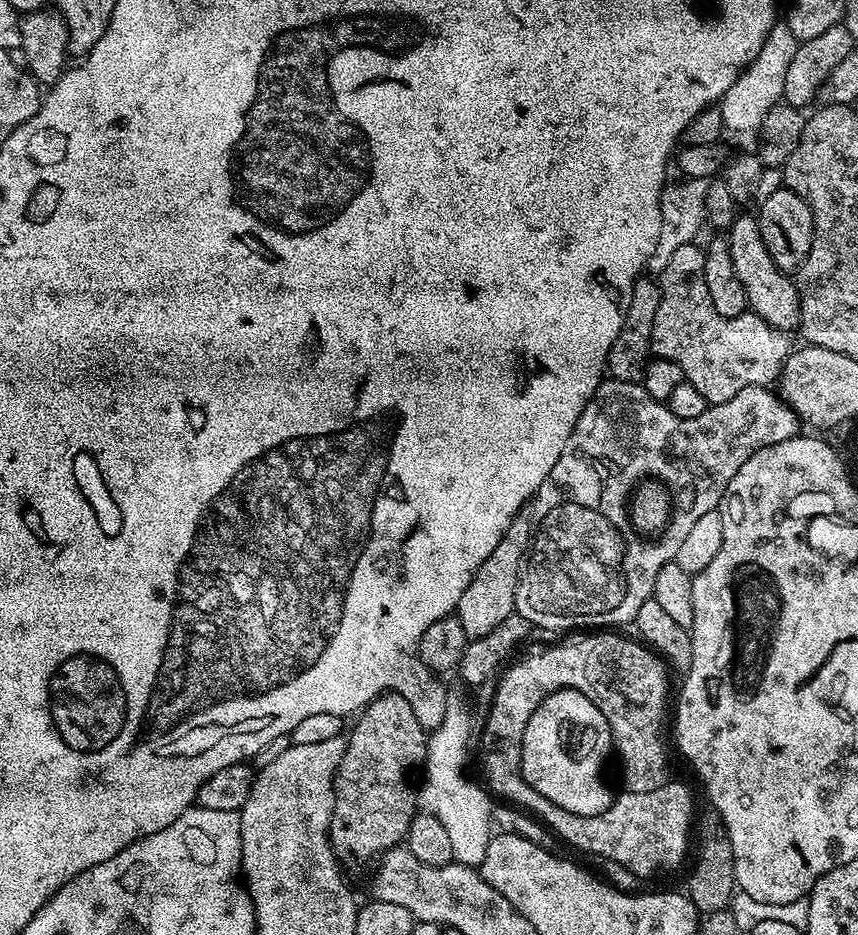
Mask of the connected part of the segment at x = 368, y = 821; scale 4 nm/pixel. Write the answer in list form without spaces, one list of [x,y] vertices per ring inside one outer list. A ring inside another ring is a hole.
[[[386,692],[376,697],[362,709],[359,713],[356,725],[347,733],[346,739],[348,745],[346,746],[346,754],[342,754],[342,762],[336,771],[336,781],[334,782],[334,810],[332,811],[332,821],[328,827],[328,841],[332,843],[332,850],[336,854],[337,861],[348,864],[368,864],[371,865],[373,861],[384,855],[385,852],[391,848],[403,845],[405,843],[408,831],[410,830],[410,822],[416,816],[418,811],[418,792],[414,787],[412,788],[412,771],[419,769],[423,765],[424,757],[428,754],[428,742],[426,739],[426,725],[418,722],[418,714],[416,708],[410,706],[410,702],[406,698],[402,698],[399,692]]]

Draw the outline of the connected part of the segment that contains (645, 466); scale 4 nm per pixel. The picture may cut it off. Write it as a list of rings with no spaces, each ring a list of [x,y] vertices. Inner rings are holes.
[[[605,378],[601,380],[598,390],[600,391],[600,402],[606,402],[606,406],[612,406],[616,410],[614,414],[618,418],[614,418],[612,430],[604,430],[602,422],[598,424],[598,420],[596,420],[596,416],[592,412],[594,408],[590,406],[590,402],[586,402],[586,410],[582,410],[582,414],[570,434],[570,438],[566,438],[566,446],[562,446],[562,454],[558,454],[558,462],[554,462],[554,470],[550,470],[546,482],[542,482],[542,486],[530,501],[530,509],[532,508],[532,512],[530,511],[532,542],[528,545],[528,550],[524,557],[524,567],[521,568],[520,577],[518,578],[515,615],[526,618],[529,625],[535,627],[537,624],[540,628],[604,630],[609,626],[616,626],[612,624],[631,625],[636,619],[638,609],[642,607],[642,602],[652,599],[654,578],[658,578],[658,570],[662,570],[662,566],[675,561],[678,549],[682,546],[682,541],[690,535],[690,530],[696,525],[698,518],[702,518],[702,514],[710,514],[719,509],[720,502],[724,499],[724,491],[728,489],[728,483],[732,481],[734,474],[738,474],[738,470],[742,470],[742,462],[746,462],[758,450],[762,450],[766,446],[774,446],[778,442],[786,442],[790,438],[801,435],[802,432],[800,417],[771,387],[750,386],[746,390],[738,390],[738,394],[734,394],[734,398],[730,398],[730,402],[711,405],[705,412],[698,414],[698,418],[676,417],[668,409],[665,401],[650,398],[650,394],[646,394],[643,383],[640,382],[622,382],[621,380]],[[644,473],[656,473],[656,475],[664,476],[664,480],[668,480],[668,494],[672,497],[672,517],[669,518],[663,533],[649,540],[634,530],[632,520],[628,517],[630,497],[634,491],[632,482],[638,476],[644,475]],[[608,492],[612,492],[612,516],[608,516],[608,512],[596,512],[596,504],[608,504]],[[576,504],[584,504],[584,512],[580,512],[580,508],[576,508]]]

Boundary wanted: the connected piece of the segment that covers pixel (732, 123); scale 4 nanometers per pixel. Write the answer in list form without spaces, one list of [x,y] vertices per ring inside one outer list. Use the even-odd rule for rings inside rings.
[[[778,22],[772,27],[770,34],[764,39],[762,50],[758,50],[754,62],[748,64],[734,82],[734,86],[730,86],[730,90],[726,90],[726,94],[718,102],[722,122],[729,133],[755,133],[771,108],[783,101],[786,74],[797,47],[798,42],[794,34],[790,34],[787,23]]]

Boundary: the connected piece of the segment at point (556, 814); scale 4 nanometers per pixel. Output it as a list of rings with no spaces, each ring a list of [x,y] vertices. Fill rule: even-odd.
[[[669,782],[658,786],[658,790],[646,790],[645,792],[621,791],[613,799],[612,805],[602,814],[587,816],[586,814],[574,814],[570,810],[562,810],[562,806],[554,806],[554,802],[548,800],[548,808],[536,808],[531,815],[537,821],[545,820],[547,827],[555,833],[561,841],[564,840],[572,848],[580,852],[589,852],[592,856],[598,856],[601,861],[613,859],[620,862],[626,870],[630,870],[639,878],[656,876],[659,872],[668,872],[676,868],[684,860],[684,855],[690,852],[690,833],[694,828],[694,812],[692,816],[692,792],[684,784]]]

